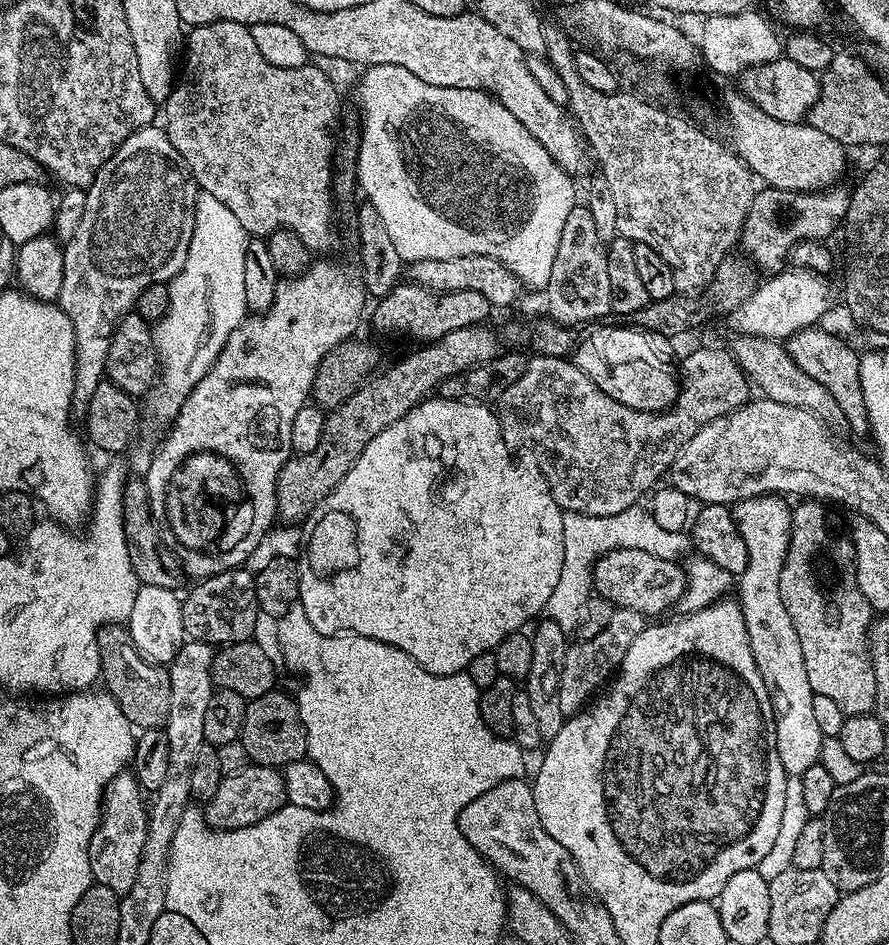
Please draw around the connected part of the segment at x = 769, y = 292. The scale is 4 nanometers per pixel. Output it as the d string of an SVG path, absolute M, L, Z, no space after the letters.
M786 268L773 273L770 277L761 281L752 296L728 316L728 322L730 322L730 326L734 330L733 333L782 342L802 328L817 325L821 321L819 319L831 308L834 302L832 288L826 280L828 279L825 275L808 269Z

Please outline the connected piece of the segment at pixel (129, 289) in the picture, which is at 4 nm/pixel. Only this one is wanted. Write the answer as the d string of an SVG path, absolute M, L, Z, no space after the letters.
M163 127L140 128L96 172L88 185L86 210L82 222L74 230L74 238L64 244L64 273L58 301L60 308L76 331L76 377L74 378L73 405L87 406L90 394L105 379L106 354L116 323L125 312L135 309L138 294L152 284L167 285L186 266L190 238L194 234L194 214L198 189L188 163L174 150Z

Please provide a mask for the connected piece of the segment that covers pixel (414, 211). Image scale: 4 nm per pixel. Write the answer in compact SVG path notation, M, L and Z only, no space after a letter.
M374 64L363 69L364 77L360 80L360 85L356 88L356 100L360 103L360 112L364 115L364 125L360 132L360 149L356 152L356 169L354 175L358 181L359 191L365 192L367 203L378 210L378 215L382 218L382 225L394 244L395 250L404 262L414 260L425 260L426 258L458 258L466 254L486 254L494 258L512 271L519 278L521 285L532 288L547 289L550 278L550 266L554 266L554 254L558 254L558 238L562 238L562 225L566 223L566 217L572 208L577 207L576 188L572 185L573 177L565 172L554 158L502 106L495 96L490 96L486 92L470 90L469 88L443 88L442 86L430 86L422 82L410 70L402 66L390 66L389 64Z

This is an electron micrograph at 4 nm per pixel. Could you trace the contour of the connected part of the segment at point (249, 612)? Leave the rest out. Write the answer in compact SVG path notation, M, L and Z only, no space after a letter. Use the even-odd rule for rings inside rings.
M247 567L232 568L229 572L203 577L182 600L181 614L184 635L190 640L201 640L213 646L237 644L253 639L256 619L262 613L256 597L256 578Z

